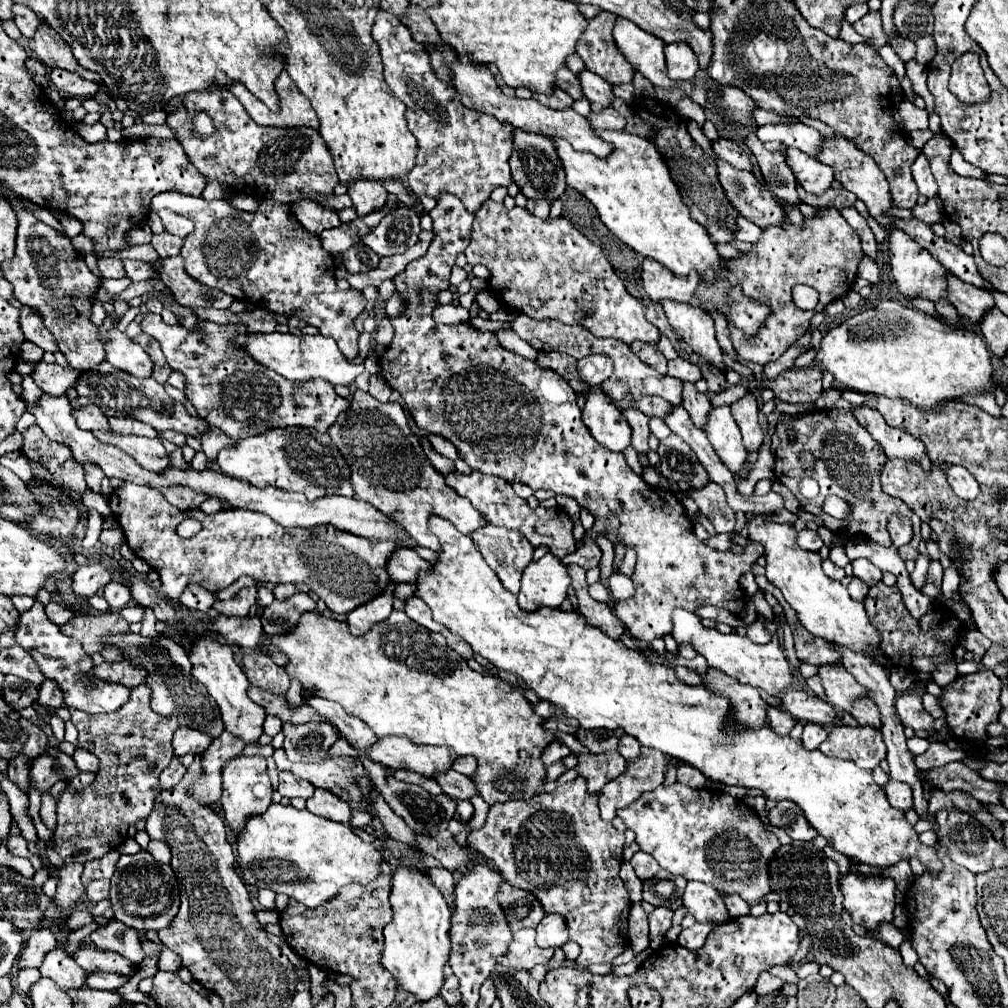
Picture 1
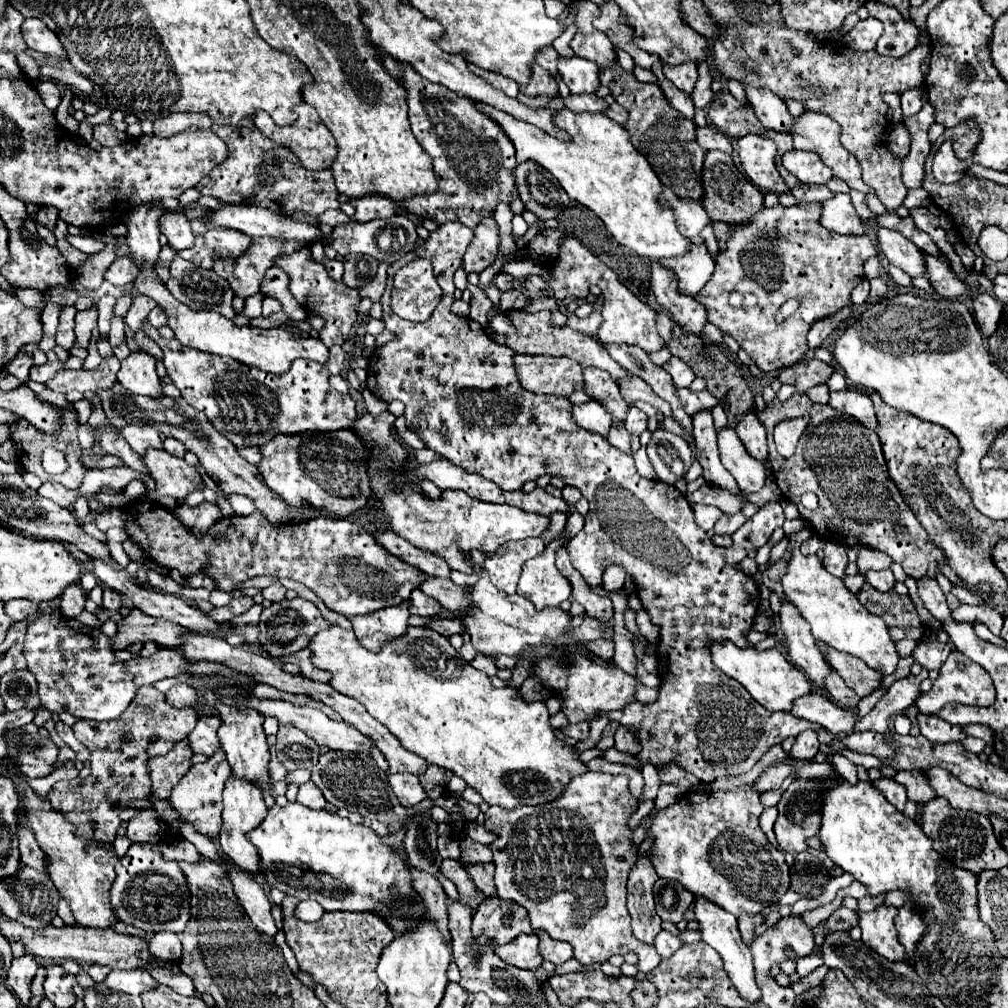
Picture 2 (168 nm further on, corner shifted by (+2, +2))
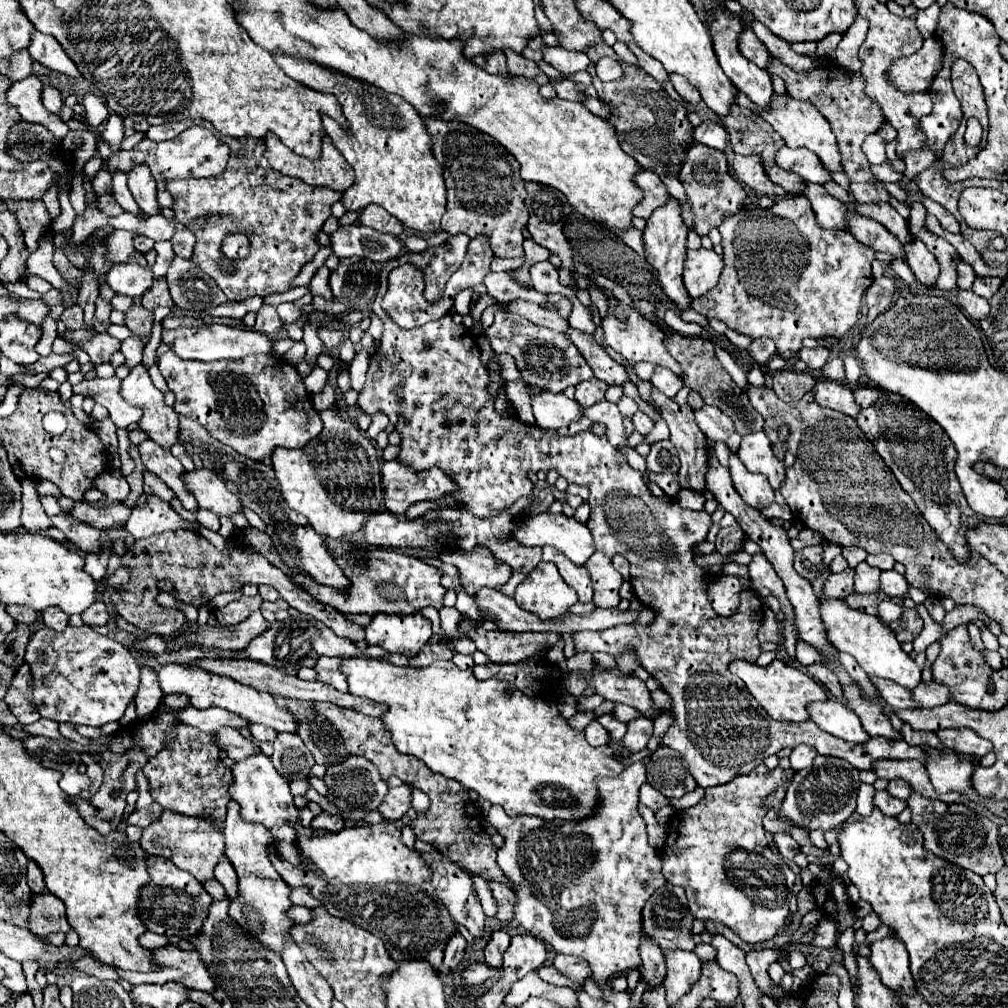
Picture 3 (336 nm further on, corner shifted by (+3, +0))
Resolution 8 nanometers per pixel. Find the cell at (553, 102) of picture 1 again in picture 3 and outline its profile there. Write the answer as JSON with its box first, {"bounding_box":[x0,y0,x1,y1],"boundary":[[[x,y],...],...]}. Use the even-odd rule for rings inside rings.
{"bounding_box":[505,49,549,85],"boundary":[[[511,49],[505,51],[505,57],[507,57],[507,69],[509,69],[511,75],[533,79],[537,85],[545,85],[545,83],[549,83],[549,77],[537,67],[535,61],[525,59],[523,55],[519,55],[519,53],[511,51]]]}

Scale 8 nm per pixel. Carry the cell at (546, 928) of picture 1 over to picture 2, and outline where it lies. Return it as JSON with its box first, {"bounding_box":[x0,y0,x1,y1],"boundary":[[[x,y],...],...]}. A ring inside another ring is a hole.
{"bounding_box":[536,929,572,965],"boundary":[[[538,929],[536,935],[540,937],[540,953],[546,961],[560,965],[572,957],[572,945],[568,945],[566,941],[556,941],[556,939],[548,937],[542,929]]]}

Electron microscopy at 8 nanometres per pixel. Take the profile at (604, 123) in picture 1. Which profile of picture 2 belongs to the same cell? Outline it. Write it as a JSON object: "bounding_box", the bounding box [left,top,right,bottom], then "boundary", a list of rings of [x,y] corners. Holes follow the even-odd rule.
{"bounding_box":[564,95,608,113],"boundary":[[[570,95],[564,99],[564,105],[574,113],[604,113],[608,107],[598,95]]]}

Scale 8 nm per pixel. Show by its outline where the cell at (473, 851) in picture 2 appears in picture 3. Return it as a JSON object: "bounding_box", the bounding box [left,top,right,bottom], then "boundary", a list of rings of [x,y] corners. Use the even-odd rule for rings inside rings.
{"bounding_box":[317,703,511,885],"boundary":[[[317,703],[317,713],[325,715],[327,721],[339,729],[341,737],[345,739],[345,747],[351,749],[353,755],[365,757],[367,761],[371,761],[377,767],[383,781],[387,781],[389,777],[399,777],[403,783],[417,787],[429,795],[431,807],[427,811],[419,813],[417,821],[413,823],[413,833],[417,835],[417,839],[433,845],[443,857],[457,863],[461,869],[465,869],[471,875],[483,877],[485,881],[497,881],[497,883],[511,885],[511,881],[505,877],[505,873],[499,869],[499,865],[495,861],[497,847],[493,845],[489,833],[483,829],[485,819],[483,819],[483,815],[479,815],[477,803],[471,799],[469,791],[463,785],[431,771],[417,757],[399,755],[399,751],[393,747],[391,735],[383,729],[385,725],[381,719],[357,713],[353,709],[341,709],[335,703]]]}

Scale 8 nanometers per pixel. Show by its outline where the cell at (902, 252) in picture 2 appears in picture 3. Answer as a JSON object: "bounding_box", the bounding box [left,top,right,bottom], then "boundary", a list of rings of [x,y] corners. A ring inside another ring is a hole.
{"bounding_box":[847,213,903,259],"boundary":[[[855,213],[847,221],[847,229],[859,243],[873,247],[875,251],[885,251],[885,253],[895,255],[897,259],[903,259],[901,241],[893,233],[889,233],[883,225],[879,225],[877,221],[871,221],[871,219]]]}

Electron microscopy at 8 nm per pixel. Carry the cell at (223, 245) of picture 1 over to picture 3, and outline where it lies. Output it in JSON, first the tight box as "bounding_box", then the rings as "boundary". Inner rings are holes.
{"bounding_box":[309,267,333,299],"boundary":[[[321,267],[315,277],[311,279],[309,283],[309,289],[311,289],[311,295],[321,295],[325,299],[333,299],[331,297],[331,289],[329,289],[329,269],[327,267]]]}

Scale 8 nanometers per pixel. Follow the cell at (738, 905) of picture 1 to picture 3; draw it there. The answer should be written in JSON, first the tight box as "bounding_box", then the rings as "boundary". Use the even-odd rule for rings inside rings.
{"bounding_box":[747,949,781,995],"boundary":[[[759,949],[759,951],[749,951],[747,953],[747,965],[751,969],[751,975],[755,977],[755,985],[759,985],[757,989],[763,991],[765,995],[771,995],[773,989],[775,989],[775,983],[769,979],[767,967],[773,961],[777,961],[779,957],[781,957],[779,949]]]}

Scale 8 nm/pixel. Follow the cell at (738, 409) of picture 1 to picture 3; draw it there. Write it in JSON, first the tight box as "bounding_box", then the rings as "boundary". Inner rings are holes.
{"bounding_box":[737,431,785,489],"boundary":[[[763,431],[743,437],[737,455],[751,473],[765,475],[773,489],[779,489],[785,481],[785,465],[773,455],[771,443]]]}

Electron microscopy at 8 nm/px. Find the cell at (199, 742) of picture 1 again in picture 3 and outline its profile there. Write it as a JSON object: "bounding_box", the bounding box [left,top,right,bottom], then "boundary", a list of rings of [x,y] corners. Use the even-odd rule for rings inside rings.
{"bounding_box":[215,729,259,761],"boundary":[[[223,729],[223,733],[215,735],[215,743],[219,745],[219,749],[227,751],[227,755],[233,759],[233,761],[243,761],[255,753],[259,753],[257,745],[243,737],[237,729]]]}

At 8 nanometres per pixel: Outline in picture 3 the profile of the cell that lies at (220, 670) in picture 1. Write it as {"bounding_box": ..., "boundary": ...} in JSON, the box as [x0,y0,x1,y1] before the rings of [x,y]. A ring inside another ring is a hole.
{"bounding_box":[229,753,303,865],"boundary":[[[257,753],[245,761],[235,763],[233,785],[229,789],[229,795],[239,805],[239,813],[245,821],[261,823],[271,831],[275,845],[285,861],[293,865],[299,865],[303,861],[299,847],[297,847],[297,829],[293,827],[293,823],[299,821],[299,815],[293,803],[293,795],[289,793],[289,781],[277,773],[277,769],[271,765],[271,757]]]}

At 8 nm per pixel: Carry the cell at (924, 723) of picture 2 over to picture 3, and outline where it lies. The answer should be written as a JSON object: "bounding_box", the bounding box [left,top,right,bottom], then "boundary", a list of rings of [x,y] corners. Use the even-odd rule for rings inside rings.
{"bounding_box":[937,729,993,759],"boundary":[[[941,729],[941,731],[937,731],[937,737],[941,739],[941,743],[945,747],[951,747],[951,749],[965,753],[965,755],[973,755],[977,759],[981,759],[983,755],[993,751],[991,741],[981,739],[971,729]]]}

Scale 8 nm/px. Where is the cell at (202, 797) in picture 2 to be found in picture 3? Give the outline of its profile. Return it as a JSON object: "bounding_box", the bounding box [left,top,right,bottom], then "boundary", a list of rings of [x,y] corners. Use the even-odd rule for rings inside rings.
{"bounding_box":[139,811,225,883],"boundary":[[[163,811],[163,815],[155,823],[143,829],[143,837],[139,843],[149,855],[157,855],[173,861],[179,869],[191,873],[199,883],[207,883],[215,879],[213,873],[215,865],[219,863],[225,851],[223,833],[211,829],[207,821],[195,821],[195,817],[179,817],[179,813],[167,813],[167,811]]]}

